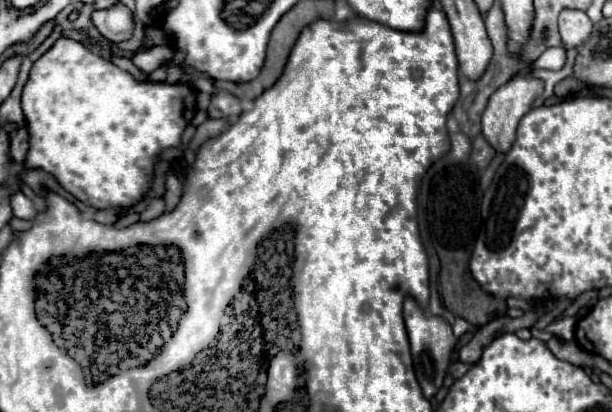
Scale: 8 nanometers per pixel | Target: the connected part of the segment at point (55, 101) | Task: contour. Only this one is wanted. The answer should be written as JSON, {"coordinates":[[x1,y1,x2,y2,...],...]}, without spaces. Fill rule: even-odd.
{"coordinates":[[59,39,31,69,29,81,23,89,21,95,21,105,23,105,23,113,25,113,25,121,29,125,29,151,27,151,27,167,41,167,49,173,53,173,57,177,57,181,63,185,65,191,69,191,73,197,79,197,79,201,89,203,95,209,109,209,109,207,129,207,133,203,137,203,149,189,149,179,153,173,153,163,157,161,157,153,169,147,175,147,181,143,181,133,187,127,191,113,195,111,195,91,189,85,167,85,167,83,137,83,127,71,121,71,119,67,115,67,113,63,93,55,87,47,83,47,79,41,73,39]]}

